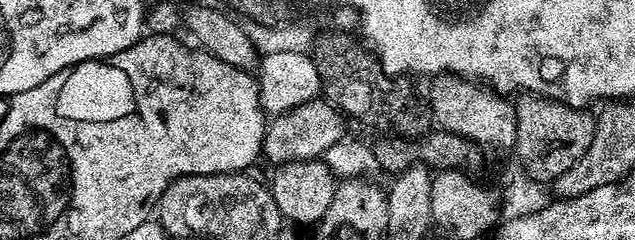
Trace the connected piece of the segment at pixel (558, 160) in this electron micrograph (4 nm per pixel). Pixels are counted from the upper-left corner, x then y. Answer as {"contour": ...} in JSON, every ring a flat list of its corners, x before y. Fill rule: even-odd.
{"contour":[[527,94,520,102,514,103,516,112,516,140,513,154,519,157,521,170,544,184,554,183,561,172,573,168,581,156,585,156,585,148,593,144,595,118,587,115,583,108,568,106,565,102,557,102,538,94]]}

